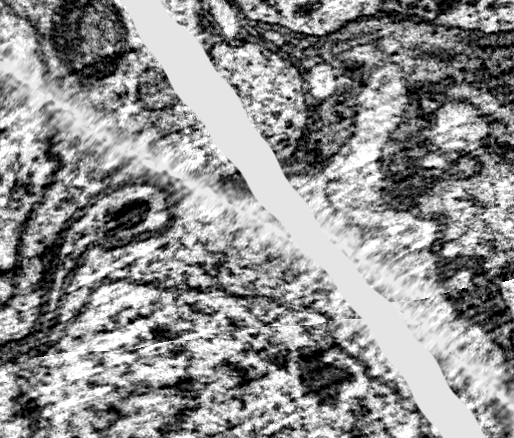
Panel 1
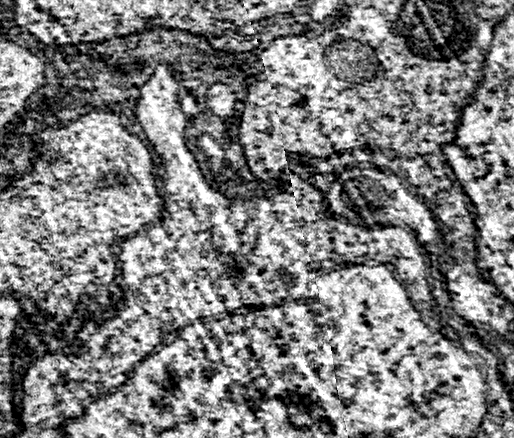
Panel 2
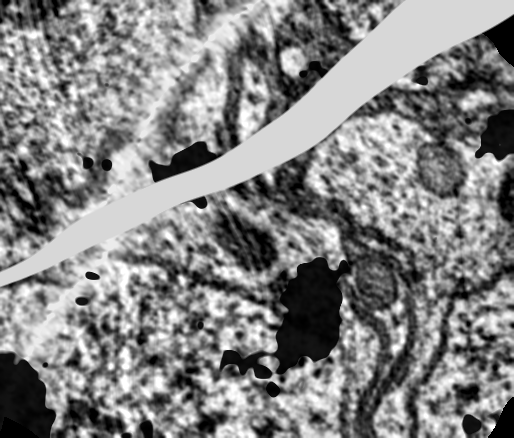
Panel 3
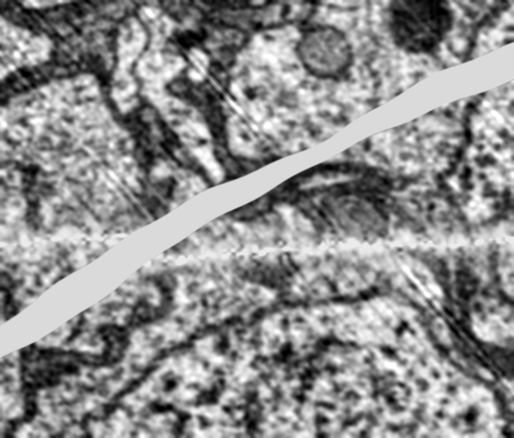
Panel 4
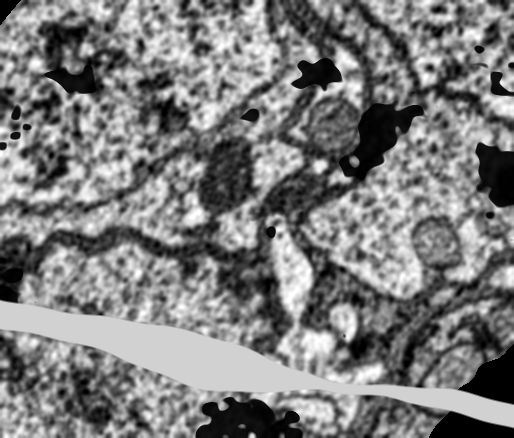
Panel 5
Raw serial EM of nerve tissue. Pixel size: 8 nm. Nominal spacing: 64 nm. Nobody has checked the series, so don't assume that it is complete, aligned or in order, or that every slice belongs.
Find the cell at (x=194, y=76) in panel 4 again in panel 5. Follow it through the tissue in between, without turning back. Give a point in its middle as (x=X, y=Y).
(x=345, y=320)

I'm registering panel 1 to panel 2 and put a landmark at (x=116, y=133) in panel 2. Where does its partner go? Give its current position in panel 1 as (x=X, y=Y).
(x=437, y=117)

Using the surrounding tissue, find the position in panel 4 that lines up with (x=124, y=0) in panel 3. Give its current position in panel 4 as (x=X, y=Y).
(x=35, y=109)

